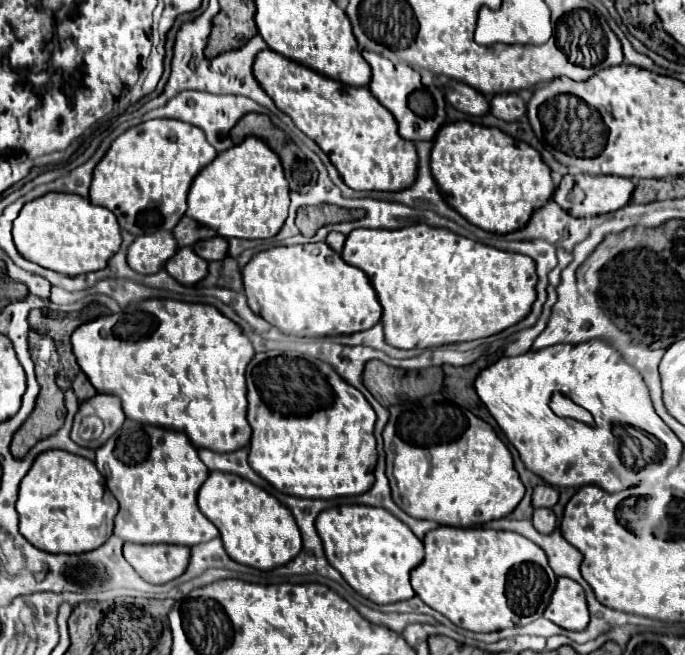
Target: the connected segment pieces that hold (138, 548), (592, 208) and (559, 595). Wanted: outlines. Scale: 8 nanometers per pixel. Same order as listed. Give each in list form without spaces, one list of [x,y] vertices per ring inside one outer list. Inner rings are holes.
[[[125,543],[123,557],[147,583],[161,585],[185,571],[189,563],[189,547]]]
[[[575,175],[573,185],[567,185],[567,177],[555,187],[553,199],[571,215],[575,217],[589,217],[589,215],[601,215],[615,211],[623,207],[631,199],[631,191],[635,189],[635,183],[627,177],[597,177],[597,175]],[[573,189],[583,191],[581,201],[573,201],[571,193]]]
[[[559,577],[551,603],[545,609],[545,619],[569,631],[583,631],[589,623],[589,609],[583,587],[569,577]]]

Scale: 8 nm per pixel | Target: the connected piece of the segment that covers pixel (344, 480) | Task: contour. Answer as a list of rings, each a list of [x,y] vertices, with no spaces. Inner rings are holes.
[[[295,351],[255,353],[247,365],[247,421],[253,429],[249,465],[277,491],[333,499],[361,495],[375,483],[375,411],[331,365]]]

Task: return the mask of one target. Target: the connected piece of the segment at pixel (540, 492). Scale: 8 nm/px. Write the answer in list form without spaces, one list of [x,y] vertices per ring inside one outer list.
[[[539,485],[533,489],[533,507],[553,507],[559,499],[559,493],[555,487]]]

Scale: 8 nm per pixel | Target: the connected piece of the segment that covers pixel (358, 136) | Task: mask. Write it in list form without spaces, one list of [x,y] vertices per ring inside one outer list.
[[[263,49],[255,57],[253,73],[277,109],[289,115],[295,127],[329,155],[351,189],[401,191],[415,181],[417,153],[413,141],[399,137],[393,115],[371,95],[367,87],[355,89],[351,85],[341,85],[335,79],[305,69],[305,65],[283,59],[271,49]]]

